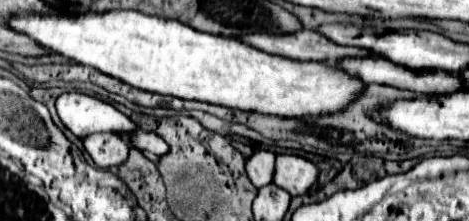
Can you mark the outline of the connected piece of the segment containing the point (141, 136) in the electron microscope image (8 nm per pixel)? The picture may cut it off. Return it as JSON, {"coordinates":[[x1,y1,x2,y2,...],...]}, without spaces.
{"coordinates":[[137,129,135,133,129,133,127,137,131,139,131,145,141,149,141,151,151,151,155,155,165,155,167,149,169,149,169,145,155,133,147,133,147,131]]}

